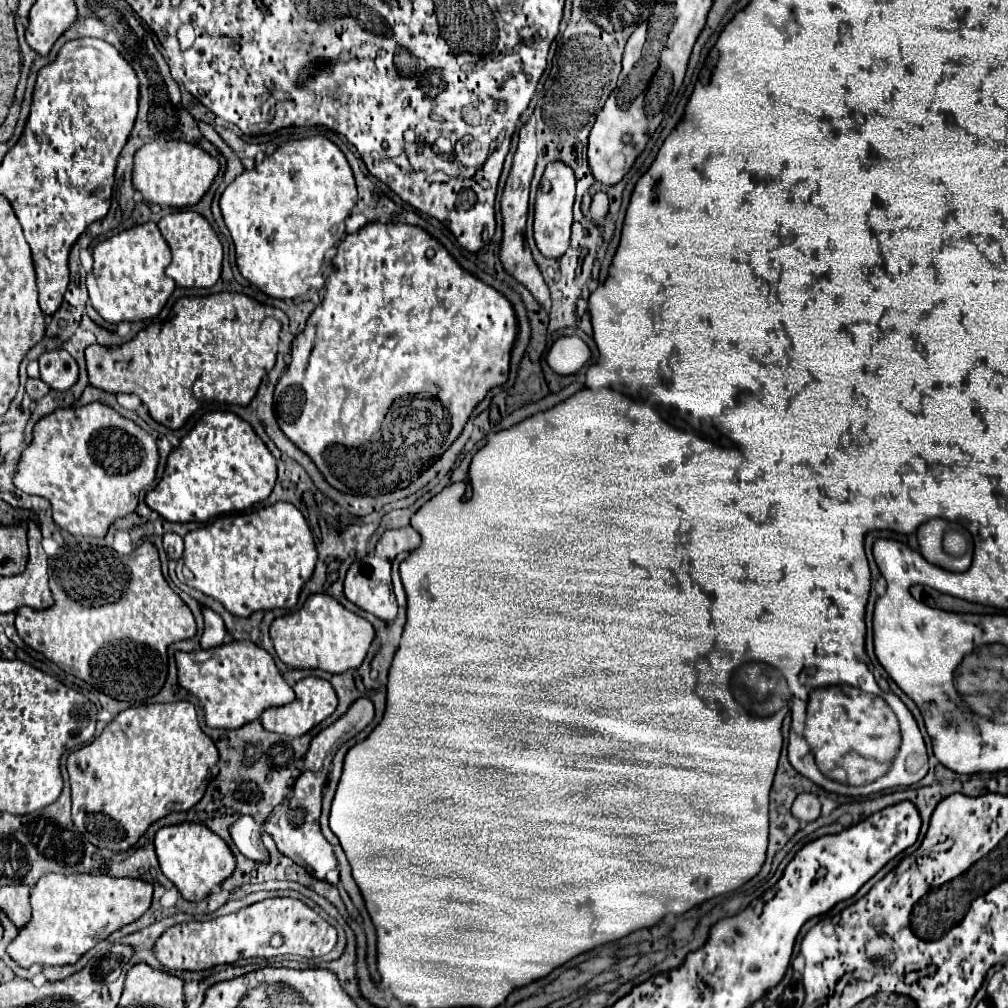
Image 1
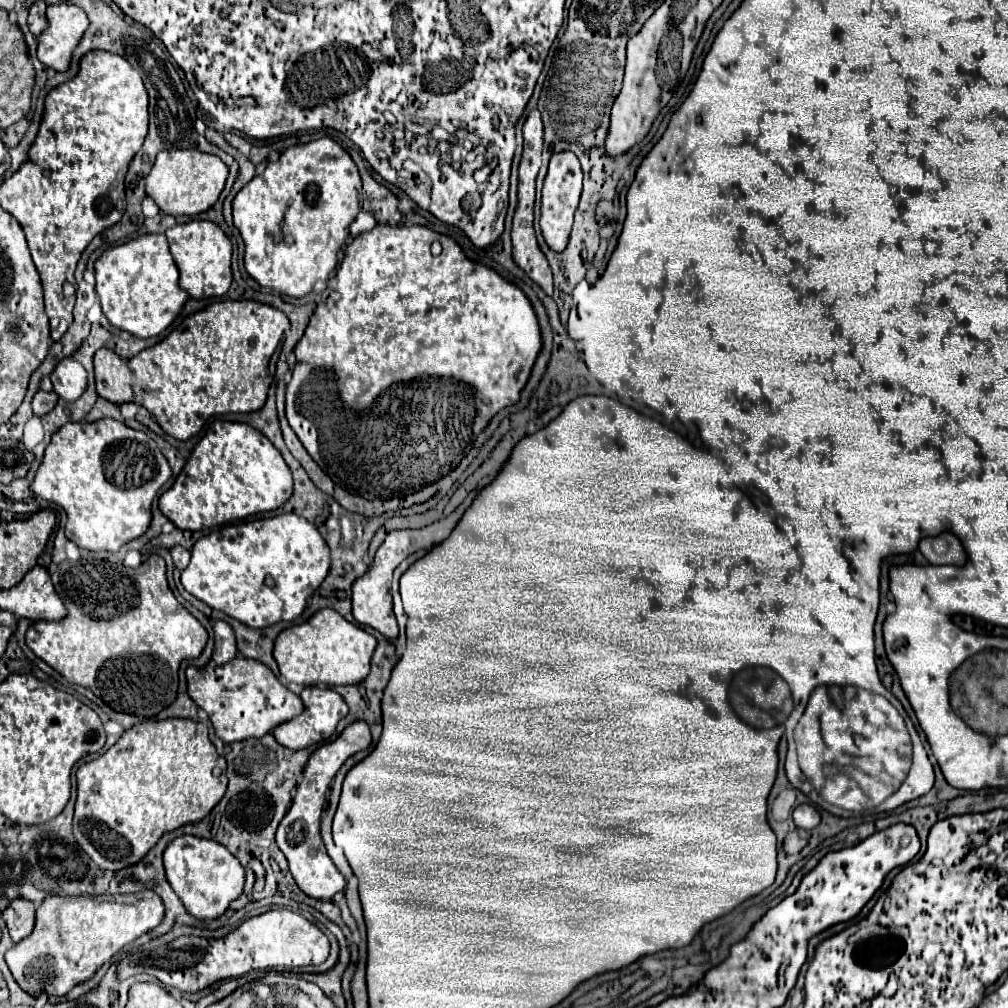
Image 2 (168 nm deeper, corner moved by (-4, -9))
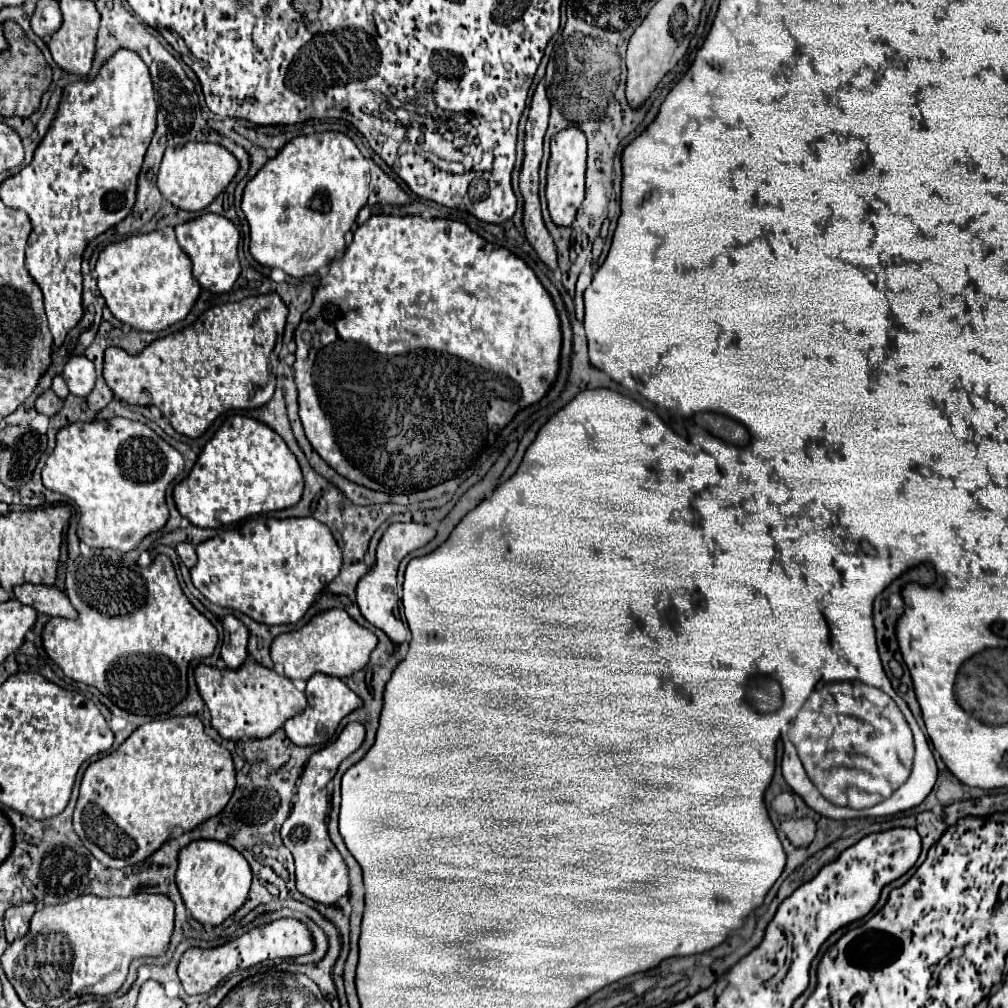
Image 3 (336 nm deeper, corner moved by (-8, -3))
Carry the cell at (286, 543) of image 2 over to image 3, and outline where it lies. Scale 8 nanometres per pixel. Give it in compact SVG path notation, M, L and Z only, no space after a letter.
M252 518L198 544L196 554L198 562L190 568L194 586L212 604L238 610L268 626L296 624L342 566L332 532L314 518Z

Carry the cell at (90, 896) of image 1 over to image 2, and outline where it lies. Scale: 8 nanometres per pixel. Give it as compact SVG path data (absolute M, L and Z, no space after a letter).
M142 890L136 894L100 894L100 896L48 896L36 908L36 926L32 934L6 952L6 964L16 978L16 982L30 994L52 994L64 996L76 984L92 978L92 974L110 960L126 944L134 942L144 932L156 928L164 918L164 906L160 896L152 890Z

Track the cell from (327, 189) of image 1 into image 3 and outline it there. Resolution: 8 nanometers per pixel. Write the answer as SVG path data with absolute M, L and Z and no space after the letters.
M320 132L290 140L244 188L242 210L250 224L250 254L254 260L270 268L282 268L286 274L296 278L314 274L318 268L328 266L344 252L346 232L356 222L360 208L366 206L370 194L368 170L368 160L346 134Z

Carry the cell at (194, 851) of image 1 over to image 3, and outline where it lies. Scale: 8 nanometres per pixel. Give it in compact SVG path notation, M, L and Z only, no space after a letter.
M194 840L180 850L176 884L186 910L200 924L218 926L244 906L252 884L252 870L246 858L228 844L216 840Z

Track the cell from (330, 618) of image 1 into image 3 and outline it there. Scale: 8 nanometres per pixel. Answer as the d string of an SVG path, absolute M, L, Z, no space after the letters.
M332 608L316 614L300 630L276 636L276 642L272 642L270 656L274 664L280 664L284 668L284 676L288 676L290 680L308 680L316 672L348 678L368 664L370 652L376 648L376 644L378 638L368 628L360 626L344 610Z

